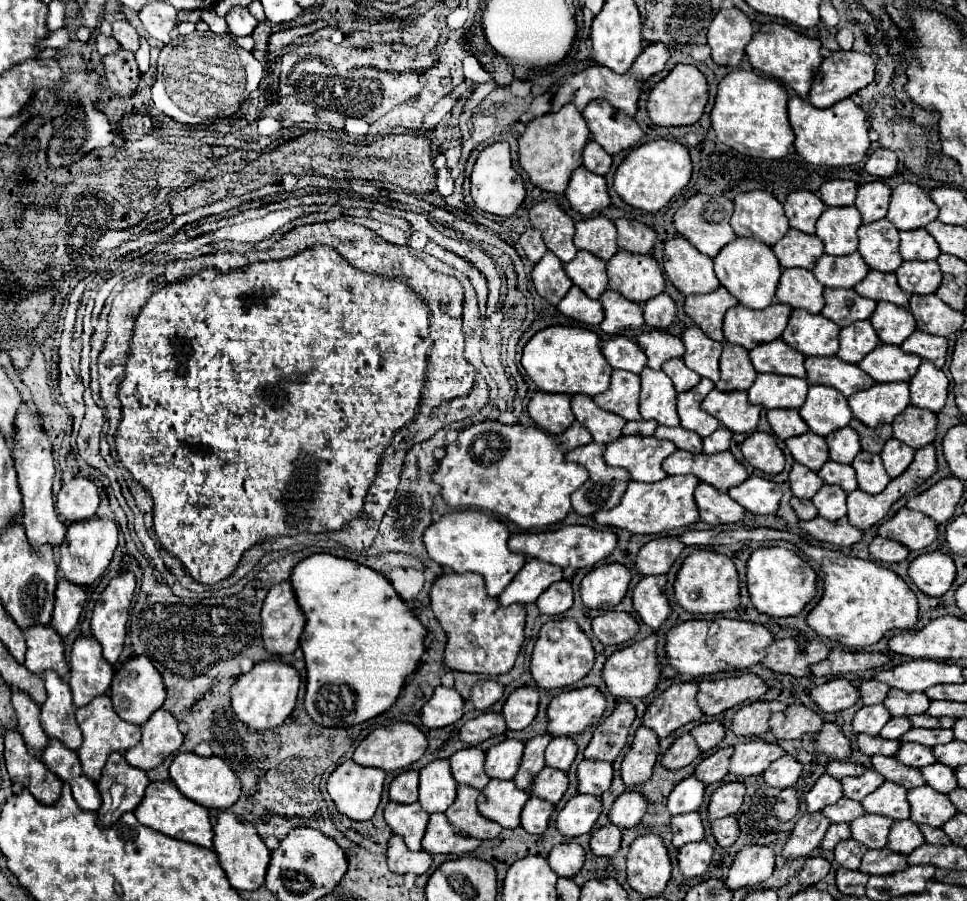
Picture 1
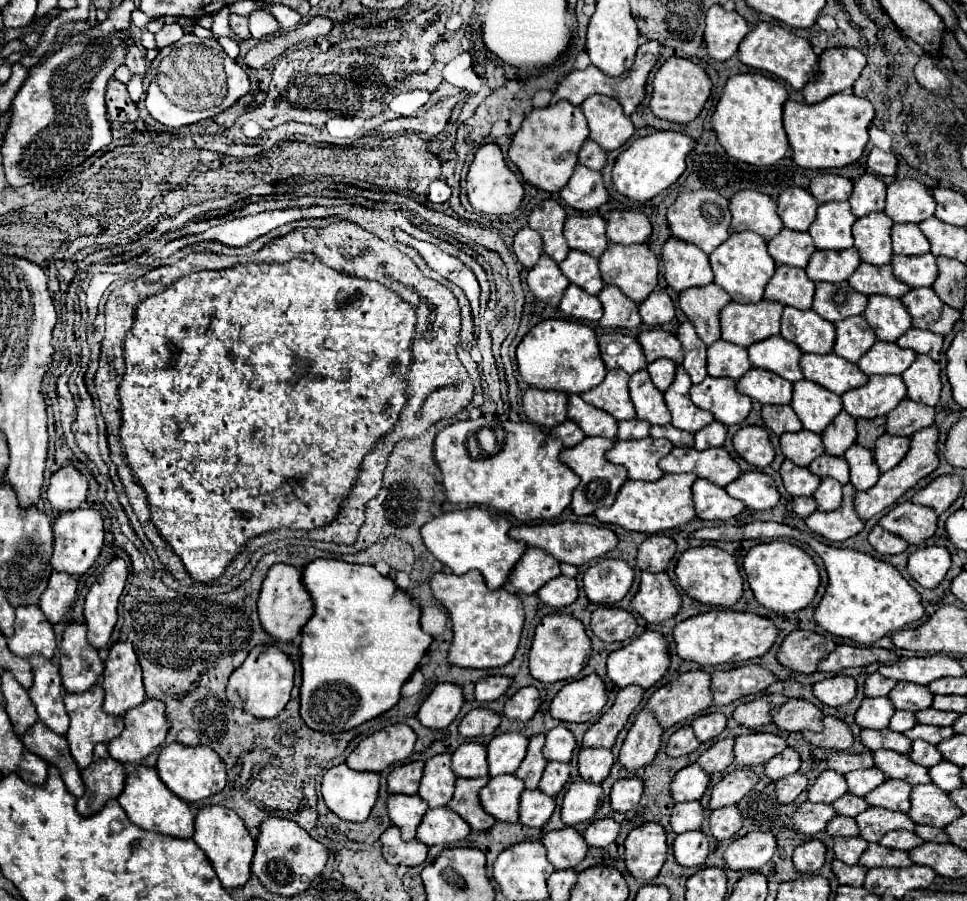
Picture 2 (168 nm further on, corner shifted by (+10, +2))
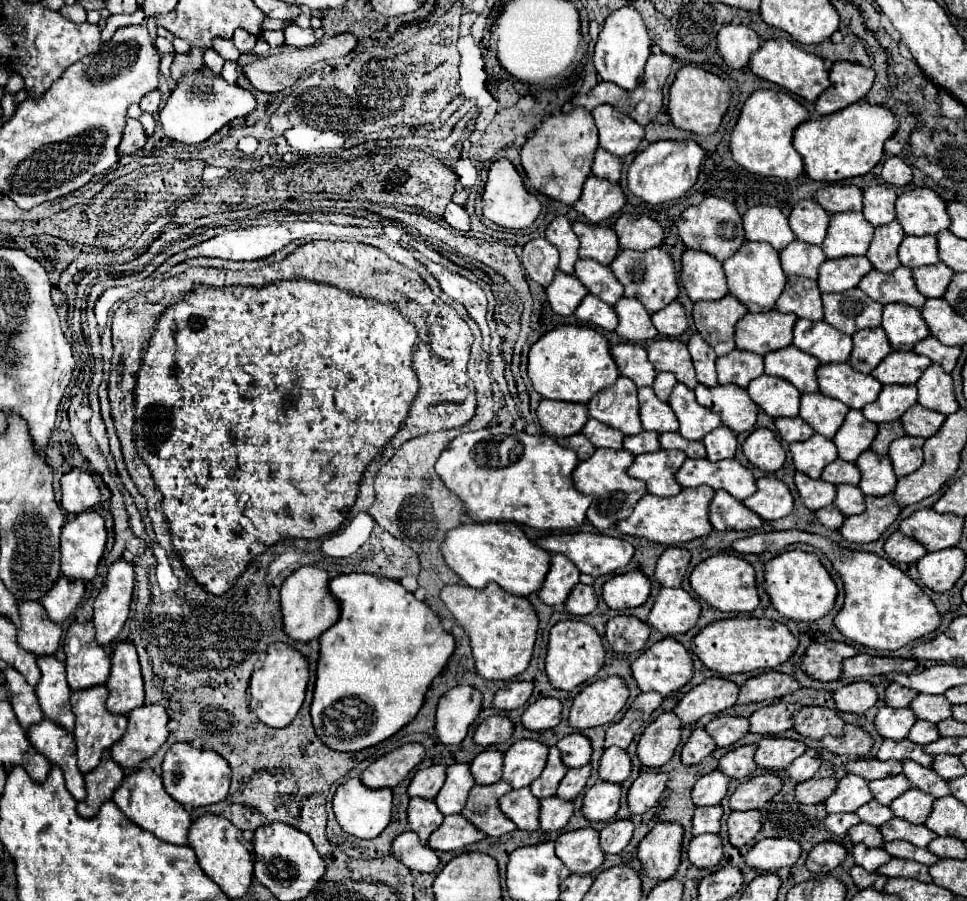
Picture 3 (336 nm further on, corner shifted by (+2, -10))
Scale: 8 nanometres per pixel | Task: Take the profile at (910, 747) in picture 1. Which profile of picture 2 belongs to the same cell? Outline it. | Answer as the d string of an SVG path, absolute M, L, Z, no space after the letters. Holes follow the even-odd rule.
M914 740L914 742L912 742L912 750L908 752L908 758L910 758L912 762L924 766L924 768L930 768L930 766L934 766L936 762L942 760L942 756L940 756L940 752L936 750L936 746L932 746L932 744L924 742L924 740Z

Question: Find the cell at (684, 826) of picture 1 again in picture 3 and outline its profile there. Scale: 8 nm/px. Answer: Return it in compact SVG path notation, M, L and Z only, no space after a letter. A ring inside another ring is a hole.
M716 804L716 806L698 806L696 812L694 812L694 836L698 834L706 834L706 832L712 832L712 834L718 834L720 832L720 818L722 818L722 806Z

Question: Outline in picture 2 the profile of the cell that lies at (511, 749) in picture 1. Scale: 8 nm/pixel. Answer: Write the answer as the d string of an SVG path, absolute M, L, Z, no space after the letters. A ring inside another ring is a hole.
M506 732L500 736L494 736L488 750L488 768L492 776L500 774L514 774L514 770L520 766L520 762L526 756L528 738L518 732Z

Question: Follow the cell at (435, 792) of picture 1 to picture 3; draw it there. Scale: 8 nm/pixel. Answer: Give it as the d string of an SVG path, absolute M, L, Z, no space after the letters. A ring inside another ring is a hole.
M452 764L452 766L448 766L446 774L448 774L446 782L444 782L442 790L438 792L438 796L434 798L434 802L444 816L460 814L466 804L468 792L476 784L472 778L472 772L470 772L470 764Z

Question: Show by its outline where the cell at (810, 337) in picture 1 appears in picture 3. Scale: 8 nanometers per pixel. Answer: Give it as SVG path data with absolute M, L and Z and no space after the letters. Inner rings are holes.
M798 320L794 326L794 344L818 358L820 364L848 362L852 352L852 338L824 320Z

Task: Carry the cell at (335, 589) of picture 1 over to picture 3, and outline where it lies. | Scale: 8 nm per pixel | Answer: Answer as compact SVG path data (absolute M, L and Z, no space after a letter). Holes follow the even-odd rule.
M340 574L334 580L330 580L330 590L332 590L332 594L336 594L336 598L340 602L340 618L332 628L328 628L320 636L320 660L318 660L318 680L316 680L316 688L314 688L314 700L312 700L312 724L314 724L318 738L328 748L338 750L338 752L360 752L364 748L380 744L382 740L390 738L392 734L396 734L400 728L404 728L408 722L414 720L414 716L418 714L418 710L424 704L426 690L430 688L432 680L444 670L448 658L454 652L454 636L442 628L440 618L424 602L416 600L414 594L408 592L396 580L388 580L388 578L374 576L374 574Z

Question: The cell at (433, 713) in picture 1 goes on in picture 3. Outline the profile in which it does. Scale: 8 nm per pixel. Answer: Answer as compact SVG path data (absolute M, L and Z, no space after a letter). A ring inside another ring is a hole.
M456 686L450 692L446 692L440 702L438 702L438 710L436 710L436 732L442 744L460 744L466 734L470 724L478 718L482 708L482 694L474 688L474 686Z

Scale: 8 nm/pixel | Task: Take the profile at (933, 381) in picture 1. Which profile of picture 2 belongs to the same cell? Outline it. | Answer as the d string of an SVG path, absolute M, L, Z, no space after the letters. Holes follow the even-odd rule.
M916 356L910 368L902 374L908 398L926 406L936 406L940 398L940 366L928 356Z

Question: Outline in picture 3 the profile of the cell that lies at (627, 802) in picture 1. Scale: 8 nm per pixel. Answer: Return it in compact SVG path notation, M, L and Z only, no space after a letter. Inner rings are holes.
M644 772L640 774L630 790L628 790L628 808L632 814L644 814L648 808L652 808L660 794L664 792L668 782L668 776L662 772Z

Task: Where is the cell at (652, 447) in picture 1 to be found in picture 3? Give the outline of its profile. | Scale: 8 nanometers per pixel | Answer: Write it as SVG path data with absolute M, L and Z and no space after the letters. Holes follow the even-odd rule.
M658 450L634 458L628 474L644 480L654 496L676 496L682 486L676 482L676 472L684 464L686 454L680 450Z

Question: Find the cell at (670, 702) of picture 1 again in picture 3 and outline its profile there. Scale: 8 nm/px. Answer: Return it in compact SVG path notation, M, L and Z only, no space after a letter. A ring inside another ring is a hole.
M706 678L694 686L684 700L674 708L674 714L682 720L682 726L696 722L704 714L716 714L736 704L740 688L726 678Z

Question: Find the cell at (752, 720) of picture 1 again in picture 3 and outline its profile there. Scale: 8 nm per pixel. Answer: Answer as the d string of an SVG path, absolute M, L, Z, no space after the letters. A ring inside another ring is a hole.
M774 702L756 710L750 720L750 732L756 734L782 734L792 728L794 706L788 702Z

